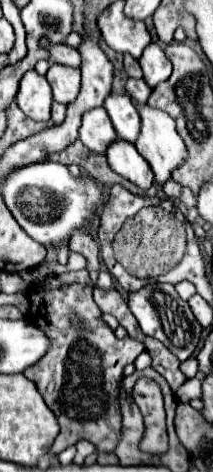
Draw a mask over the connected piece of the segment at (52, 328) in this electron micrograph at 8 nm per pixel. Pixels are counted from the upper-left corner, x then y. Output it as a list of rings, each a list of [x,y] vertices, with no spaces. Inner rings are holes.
[[[76,271],[76,273],[52,275],[46,283],[32,285],[28,291],[28,299],[30,299],[28,319],[38,329],[46,331],[46,335],[50,335],[50,341],[54,343],[54,347],[50,347],[50,351],[44,355],[44,359],[40,359],[40,363],[36,363],[34,367],[28,367],[24,371],[24,375],[36,383],[46,405],[52,409],[52,413],[58,419],[60,433],[50,447],[52,455],[62,453],[66,447],[76,445],[80,439],[94,443],[94,447],[98,451],[112,453],[116,449],[116,445],[120,443],[120,437],[122,437],[120,383],[124,379],[124,367],[134,363],[134,359],[142,351],[146,351],[146,347],[140,341],[136,341],[128,335],[124,339],[118,339],[114,335],[114,331],[100,319],[100,309],[92,299],[92,289],[94,289],[94,283],[90,281],[88,271]],[[80,321],[84,321],[84,329],[78,329]]]

